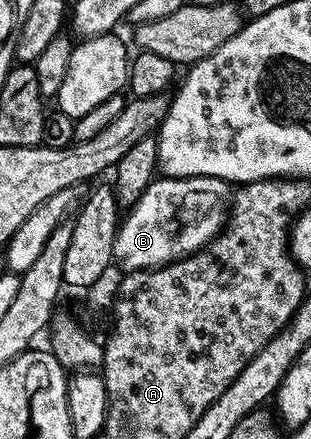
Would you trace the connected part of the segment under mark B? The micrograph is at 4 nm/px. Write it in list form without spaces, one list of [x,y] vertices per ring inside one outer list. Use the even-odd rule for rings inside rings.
[[[161,177],[155,179],[147,187],[147,191],[143,191],[143,195],[139,199],[139,203],[135,203],[132,209],[124,214],[123,220],[117,227],[117,238],[113,244],[113,259],[119,266],[122,265],[122,270],[136,271],[139,269],[149,269],[149,263],[160,263],[161,259],[165,259],[169,255],[167,247],[171,243],[169,235],[171,235],[171,215],[175,213],[175,209],[183,209],[181,215],[185,215],[185,207],[187,211],[193,209],[193,213],[189,213],[191,217],[197,215],[197,207],[199,207],[199,215],[213,215],[213,211],[217,213],[217,207],[227,207],[221,199],[221,193],[231,193],[230,182],[221,181],[217,177]]]

